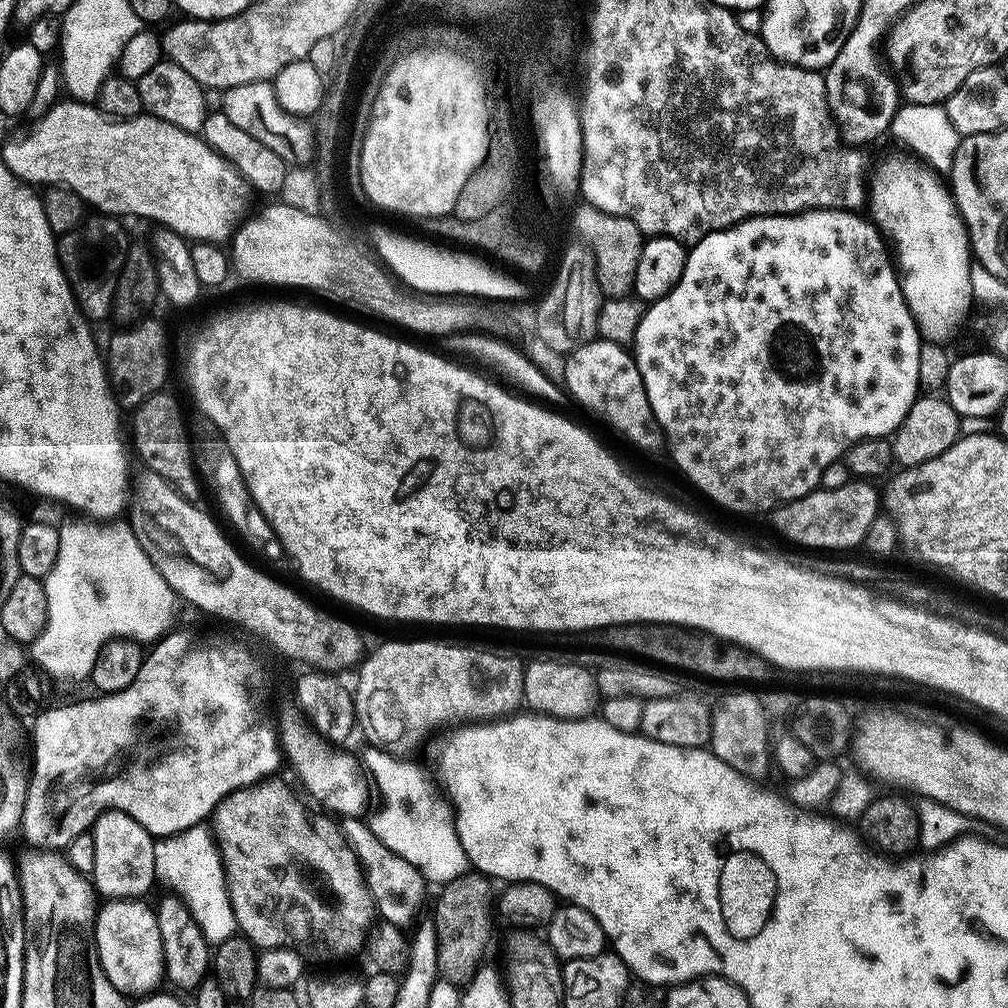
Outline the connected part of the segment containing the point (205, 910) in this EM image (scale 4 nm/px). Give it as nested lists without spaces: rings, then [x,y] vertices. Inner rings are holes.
[[[196,824],[185,832],[157,839],[154,843],[154,862],[157,875],[164,878],[172,886],[171,891],[184,901],[209,945],[220,945],[237,935],[234,910],[228,897],[224,861],[220,859],[215,835],[204,824]]]

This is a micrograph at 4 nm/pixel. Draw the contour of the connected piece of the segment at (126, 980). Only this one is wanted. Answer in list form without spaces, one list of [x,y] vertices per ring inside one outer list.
[[[112,898],[104,902],[104,905],[100,904],[94,916],[94,951],[100,960],[106,978],[110,978],[114,987],[125,994],[131,994],[131,992],[149,993],[159,985],[156,983],[160,979],[163,981],[166,976],[162,938],[158,934],[156,914],[149,905],[147,908],[143,904],[144,902],[140,898]]]

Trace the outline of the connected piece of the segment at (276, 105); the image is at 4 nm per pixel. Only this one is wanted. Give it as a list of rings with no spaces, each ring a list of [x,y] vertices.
[[[267,80],[258,82],[246,82],[242,86],[223,89],[223,109],[226,118],[234,122],[234,126],[239,126],[241,130],[246,130],[246,134],[258,138],[274,154],[278,154],[286,162],[292,159],[311,161],[314,156],[314,135],[308,129],[309,121],[304,118],[297,118],[290,115],[276,97],[276,89]]]

